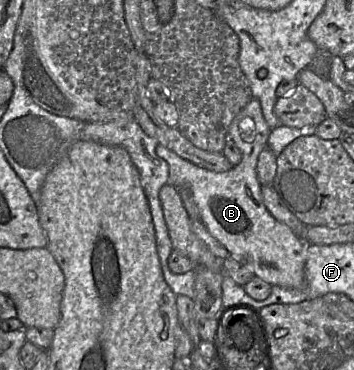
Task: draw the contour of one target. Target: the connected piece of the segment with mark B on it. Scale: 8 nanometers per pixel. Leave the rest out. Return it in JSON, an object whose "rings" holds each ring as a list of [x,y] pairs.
{"rings":[[[252,97],[235,116],[228,129],[227,136],[234,141],[242,154],[240,163],[230,170],[207,170],[181,158],[160,144],[155,152],[168,164],[168,183],[175,188],[190,188],[202,223],[228,250],[230,256],[246,263],[253,269],[255,276],[272,286],[303,289],[306,283],[307,247],[311,243],[297,237],[287,225],[272,216],[264,205],[261,184],[257,177],[258,156],[267,147],[270,131],[262,114],[260,102]]]}

